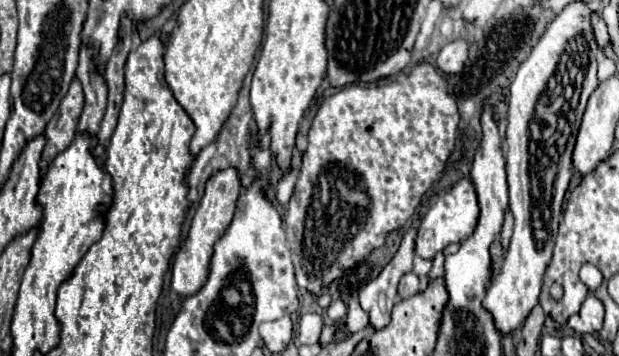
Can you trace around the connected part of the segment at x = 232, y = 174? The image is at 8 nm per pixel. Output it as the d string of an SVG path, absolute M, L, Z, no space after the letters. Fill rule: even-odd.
M236 169L220 171L208 179L204 197L200 201L200 207L196 209L188 237L182 243L182 247L178 249L178 253L174 257L174 265L172 265L172 289L180 299L186 299L188 295L194 295L196 291L200 291L200 287L204 285L204 279L208 279L208 263L212 259L214 243L224 235L224 231L228 229L228 225L234 217L240 187L242 185L240 185Z

